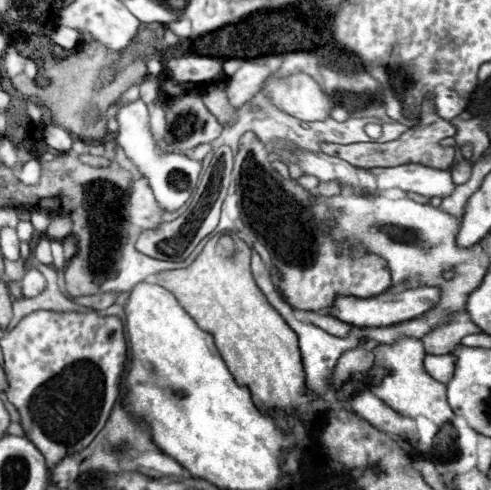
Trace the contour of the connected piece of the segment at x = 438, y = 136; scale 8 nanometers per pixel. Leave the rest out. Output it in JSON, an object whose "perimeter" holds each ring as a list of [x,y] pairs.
{"perimeter":[[[436,118],[434,124],[418,124],[410,130],[406,130],[402,134],[402,138],[394,140],[394,142],[364,142],[364,144],[348,144],[348,146],[338,146],[338,144],[322,144],[322,152],[324,154],[336,154],[338,158],[344,158],[348,164],[352,166],[360,166],[364,170],[370,168],[388,168],[388,166],[402,166],[402,164],[422,164],[422,166],[430,166],[430,168],[440,168],[440,170],[448,170],[454,162],[456,150],[450,146],[442,146],[444,138],[454,138],[456,136],[456,128],[442,120]]]}

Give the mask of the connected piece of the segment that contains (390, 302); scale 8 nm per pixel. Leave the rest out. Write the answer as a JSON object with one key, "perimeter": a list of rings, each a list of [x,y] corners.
{"perimeter":[[[406,284],[402,288],[392,288],[372,298],[348,298],[346,294],[338,294],[332,302],[332,308],[328,308],[328,312],[346,324],[352,324],[358,328],[376,328],[376,326],[394,326],[394,324],[418,318],[424,312],[428,312],[432,306],[436,306],[436,302],[440,302],[440,290],[436,290],[436,286]]]}

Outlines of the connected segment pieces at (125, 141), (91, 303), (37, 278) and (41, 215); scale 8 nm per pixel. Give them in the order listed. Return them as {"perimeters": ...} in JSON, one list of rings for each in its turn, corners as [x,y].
{"perimeters":[[[[136,100],[132,104],[122,106],[118,110],[116,118],[118,118],[118,124],[120,124],[118,134],[116,134],[116,142],[124,148],[126,156],[148,178],[148,184],[154,190],[154,196],[156,196],[158,204],[164,210],[170,210],[170,212],[180,210],[190,200],[190,196],[194,194],[194,190],[198,186],[202,164],[196,162],[196,160],[190,160],[184,154],[156,154],[154,140],[152,140],[152,134],[150,134],[150,128],[148,128],[148,108],[142,100]]],[[[98,292],[94,296],[80,296],[80,298],[74,298],[74,302],[78,302],[80,306],[86,306],[86,308],[92,308],[92,310],[106,310],[108,306],[116,304],[120,298],[120,294],[112,294],[112,292]]],[[[30,268],[20,280],[20,286],[22,286],[22,296],[32,298],[32,296],[38,296],[46,288],[46,280],[36,268]]],[[[34,210],[30,214],[30,222],[32,222],[32,226],[34,226],[36,232],[44,234],[46,228],[48,228],[48,224],[50,224],[50,214],[46,210]]]]}

